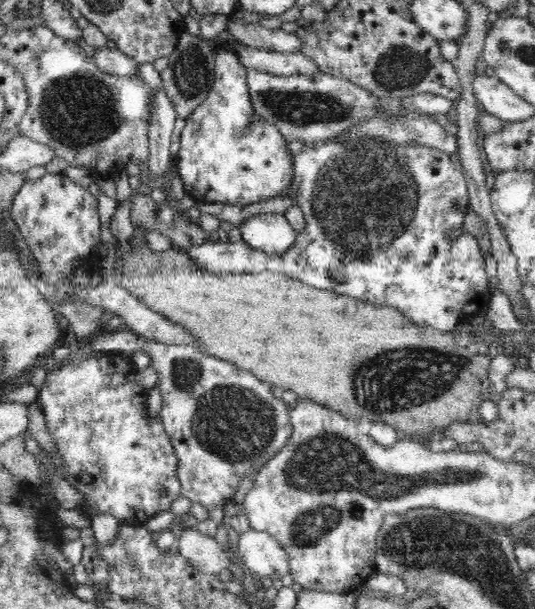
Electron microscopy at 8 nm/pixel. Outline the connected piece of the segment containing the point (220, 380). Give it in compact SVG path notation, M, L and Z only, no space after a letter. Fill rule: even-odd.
M121 326L109 332L98 331L86 346L106 353L127 352L134 355L140 352L150 357L150 366L157 373L155 388L158 388L162 397L160 420L177 457L175 473L180 483L180 494L192 503L199 503L207 510L221 506L224 514L224 507L233 501L239 483L246 477L256 478L258 470L288 445L294 430L291 423L293 406L275 396L269 385L253 374L241 372L225 360L208 356L195 345L155 342Z

